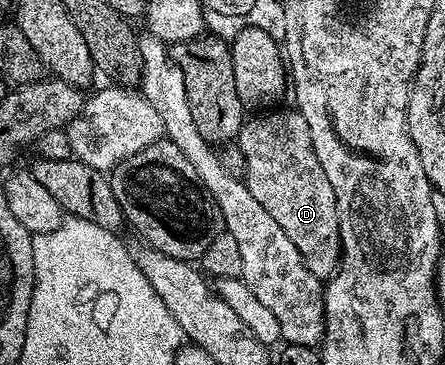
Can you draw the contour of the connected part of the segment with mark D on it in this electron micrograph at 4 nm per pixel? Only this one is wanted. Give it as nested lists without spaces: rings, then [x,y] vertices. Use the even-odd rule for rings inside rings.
[[[288,107],[284,113],[264,112],[252,119],[244,120],[237,137],[247,137],[251,133],[251,145],[239,145],[243,153],[251,153],[251,165],[259,165],[259,173],[255,173],[255,185],[247,185],[249,191],[259,189],[259,181],[263,181],[263,173],[267,173],[267,181],[263,181],[263,189],[267,189],[267,197],[263,193],[254,193],[253,199],[257,203],[267,201],[265,211],[273,215],[277,227],[293,239],[293,247],[301,251],[305,267],[313,271],[321,279],[330,279],[341,264],[341,250],[339,248],[339,220],[337,219],[337,199],[333,195],[333,183],[325,175],[317,155],[313,151],[313,139],[309,135],[309,123],[294,108]]]

